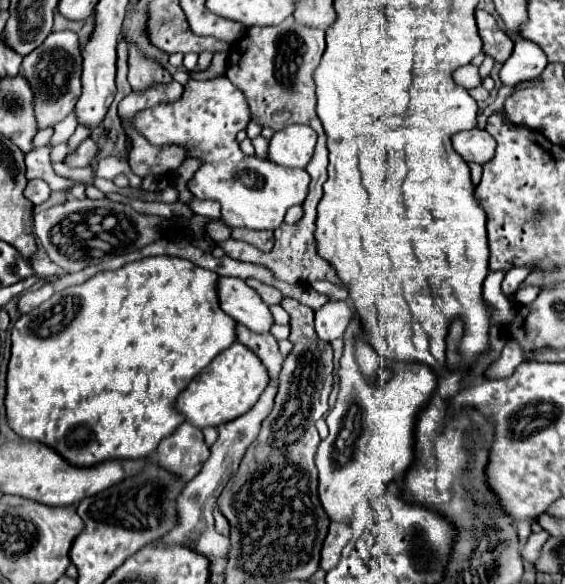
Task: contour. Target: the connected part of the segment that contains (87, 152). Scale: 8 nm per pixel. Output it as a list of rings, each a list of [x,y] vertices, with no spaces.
[[[86,138],[72,154],[68,154],[64,158],[64,164],[70,166],[70,168],[84,168],[84,166],[88,166],[94,160],[96,154],[98,154],[96,144],[90,138]]]

